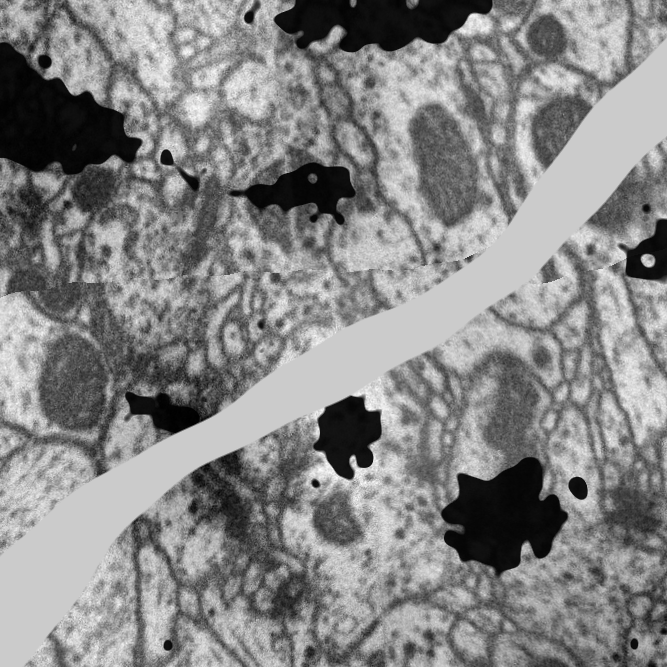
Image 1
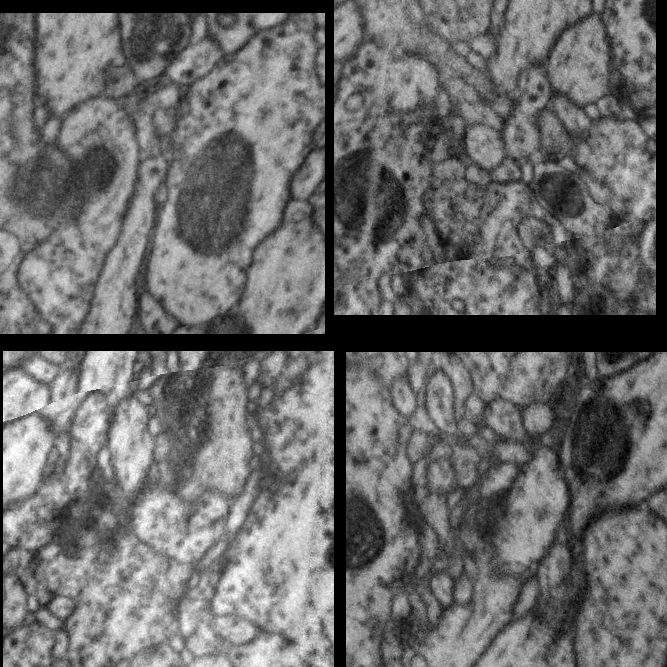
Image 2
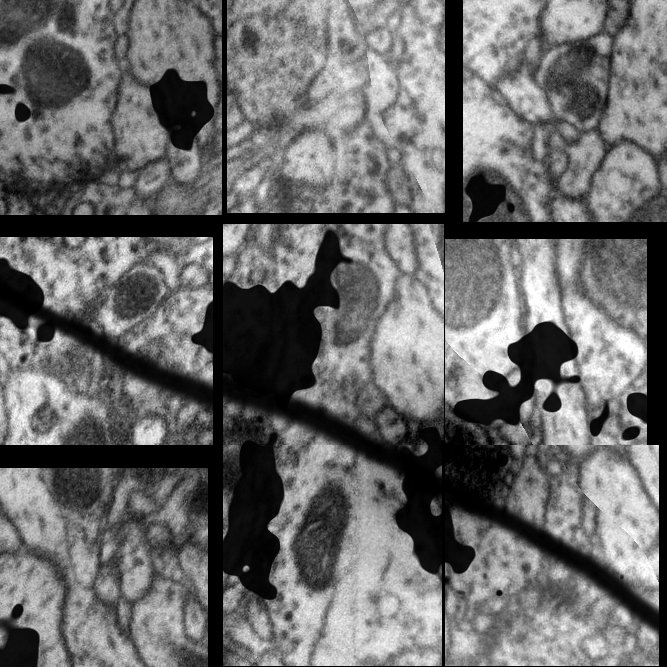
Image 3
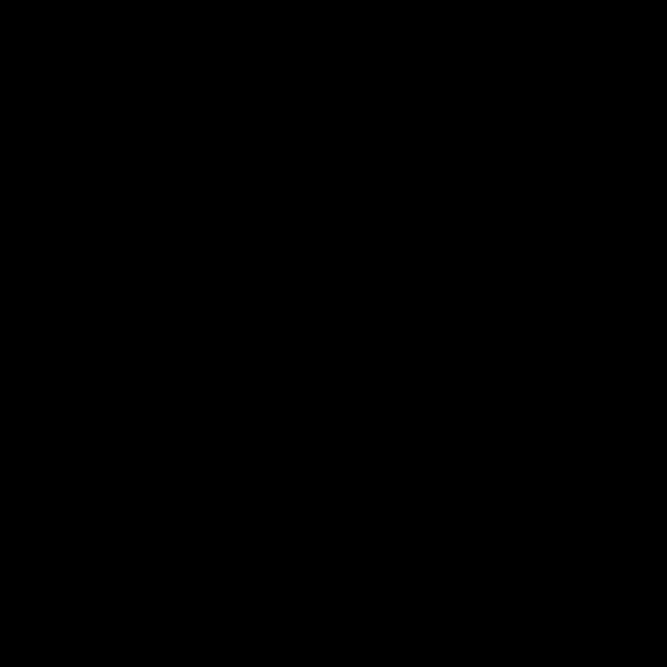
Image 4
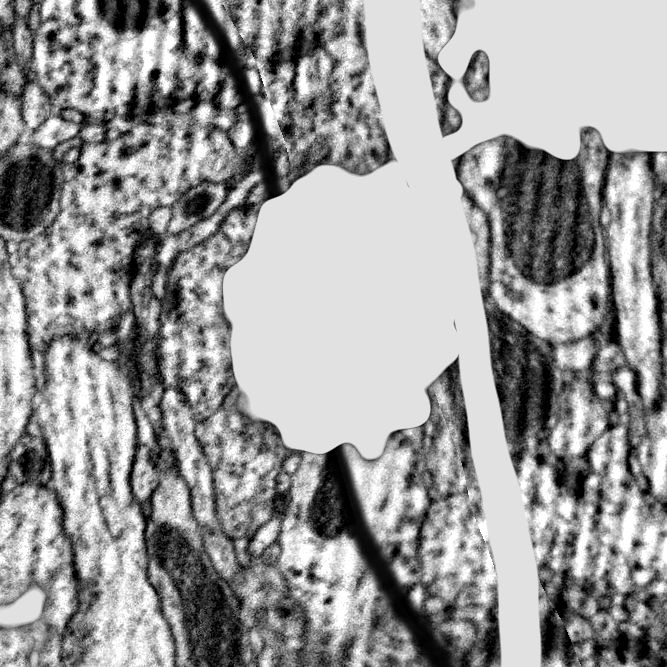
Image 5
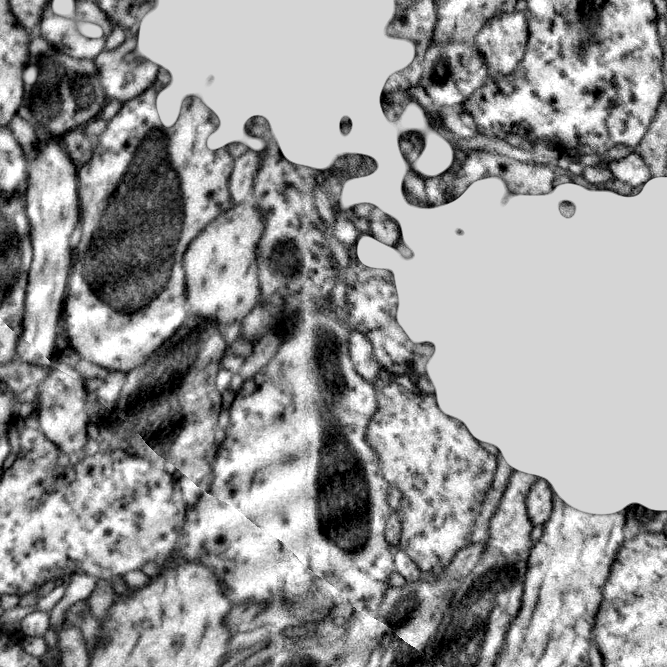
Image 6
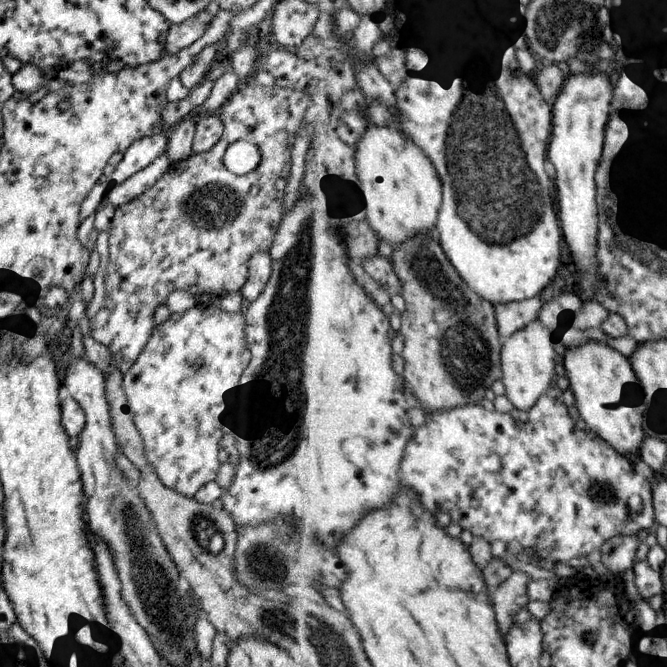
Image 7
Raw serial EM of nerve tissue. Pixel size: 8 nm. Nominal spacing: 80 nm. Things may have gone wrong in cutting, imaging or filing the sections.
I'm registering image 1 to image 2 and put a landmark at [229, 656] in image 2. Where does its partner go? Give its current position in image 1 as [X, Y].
[452, 625]

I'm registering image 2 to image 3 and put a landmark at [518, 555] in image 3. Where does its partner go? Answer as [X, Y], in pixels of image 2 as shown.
[148, 523]

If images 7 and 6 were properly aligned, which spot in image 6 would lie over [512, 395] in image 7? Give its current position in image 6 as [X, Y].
[74, 434]

